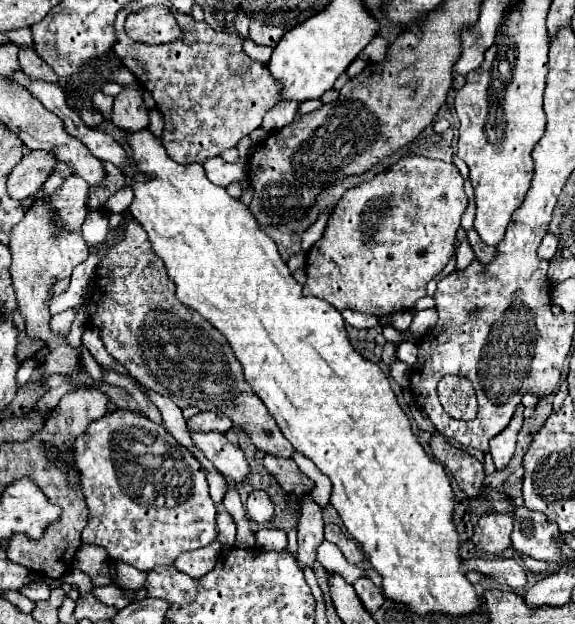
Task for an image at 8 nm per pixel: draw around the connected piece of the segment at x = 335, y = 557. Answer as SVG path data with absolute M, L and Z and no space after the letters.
M326 540L317 549L316 559L324 566L328 571L339 574L350 583L350 577L369 577L376 586L381 588L382 577L374 569L364 570L352 564L344 558L340 549Z

